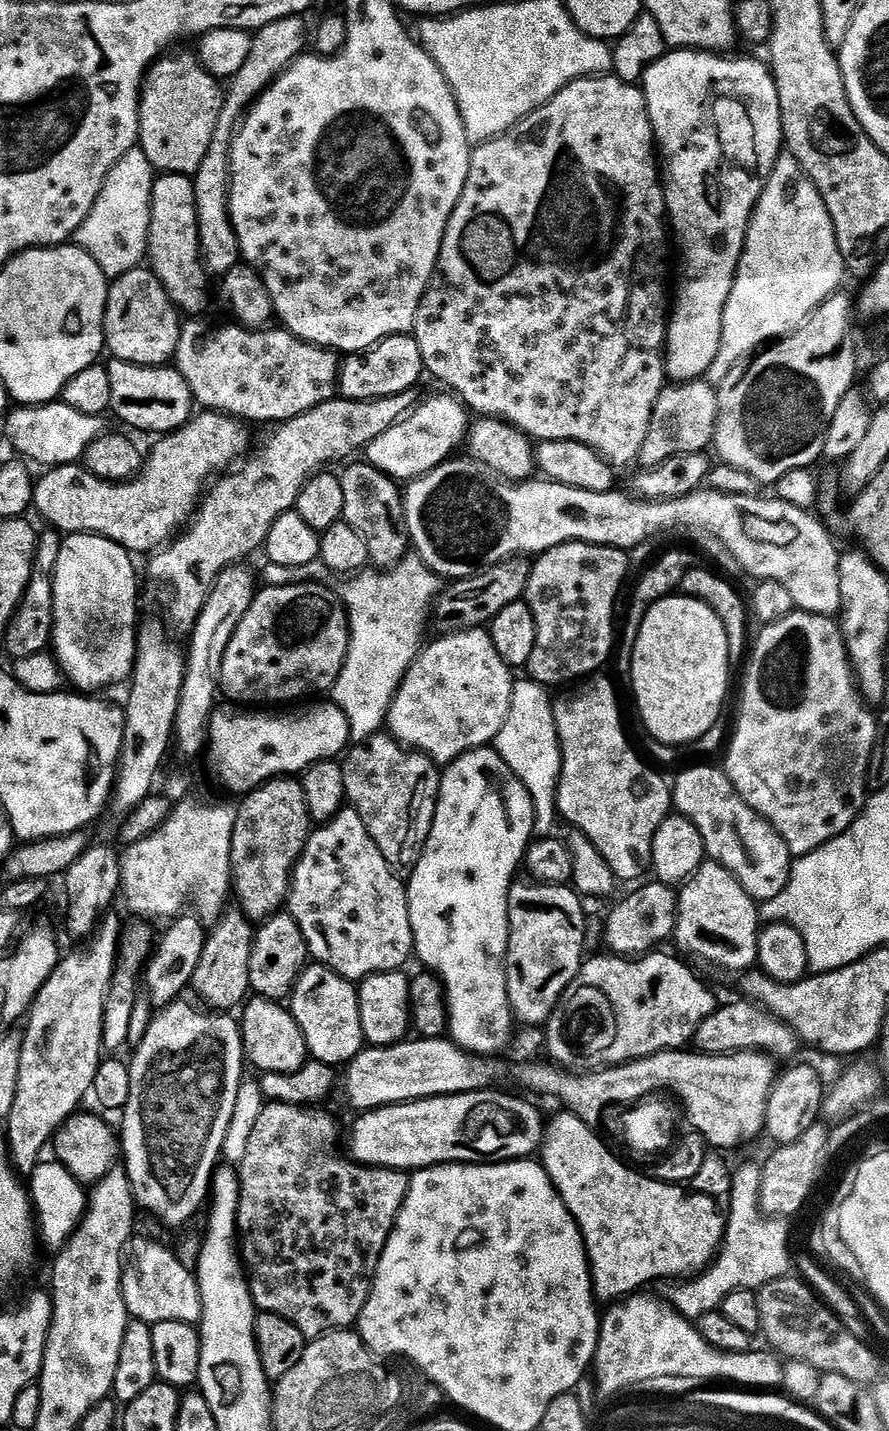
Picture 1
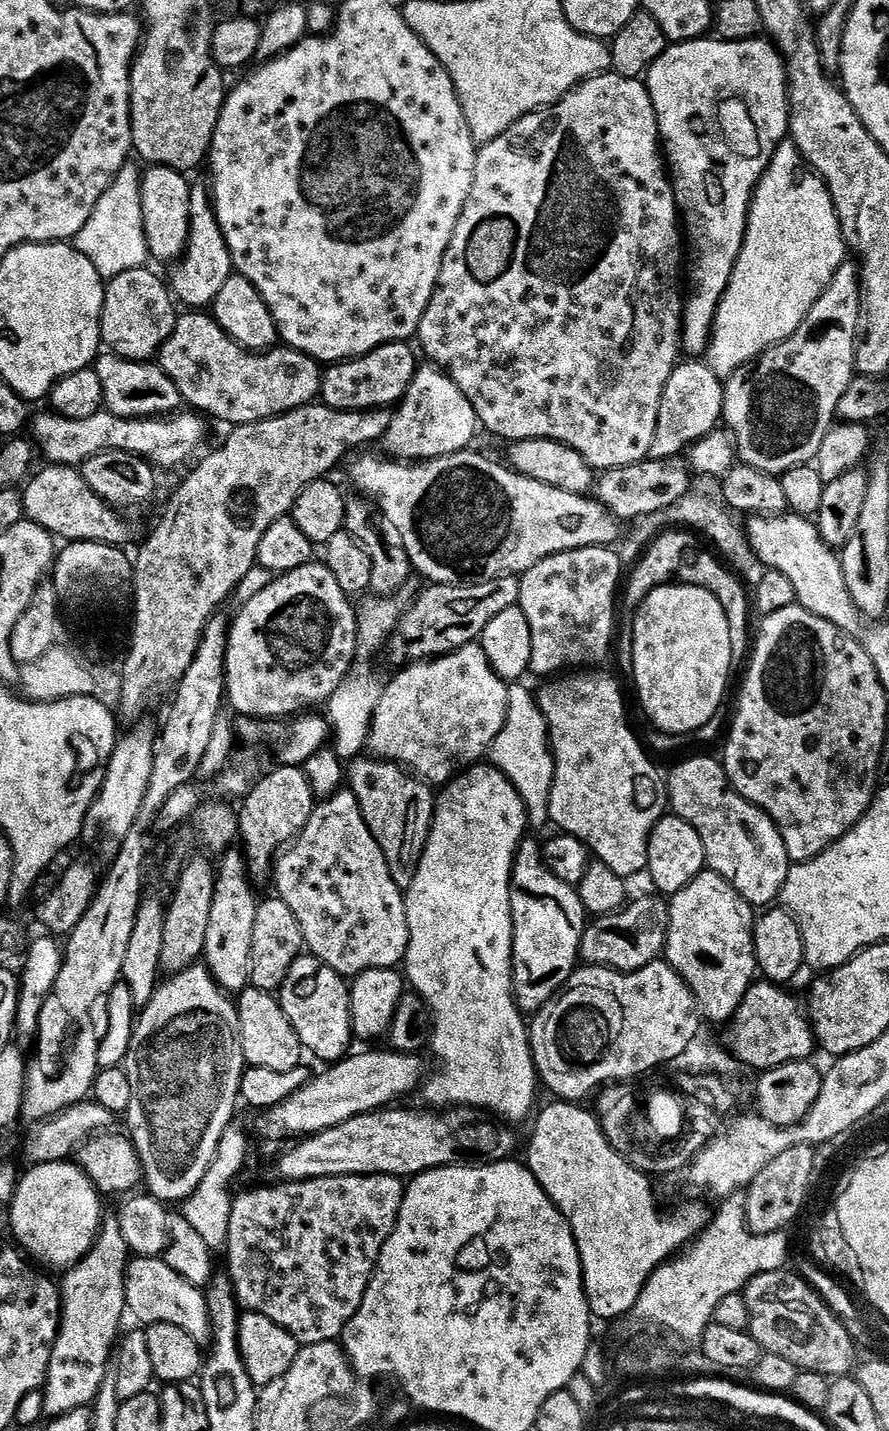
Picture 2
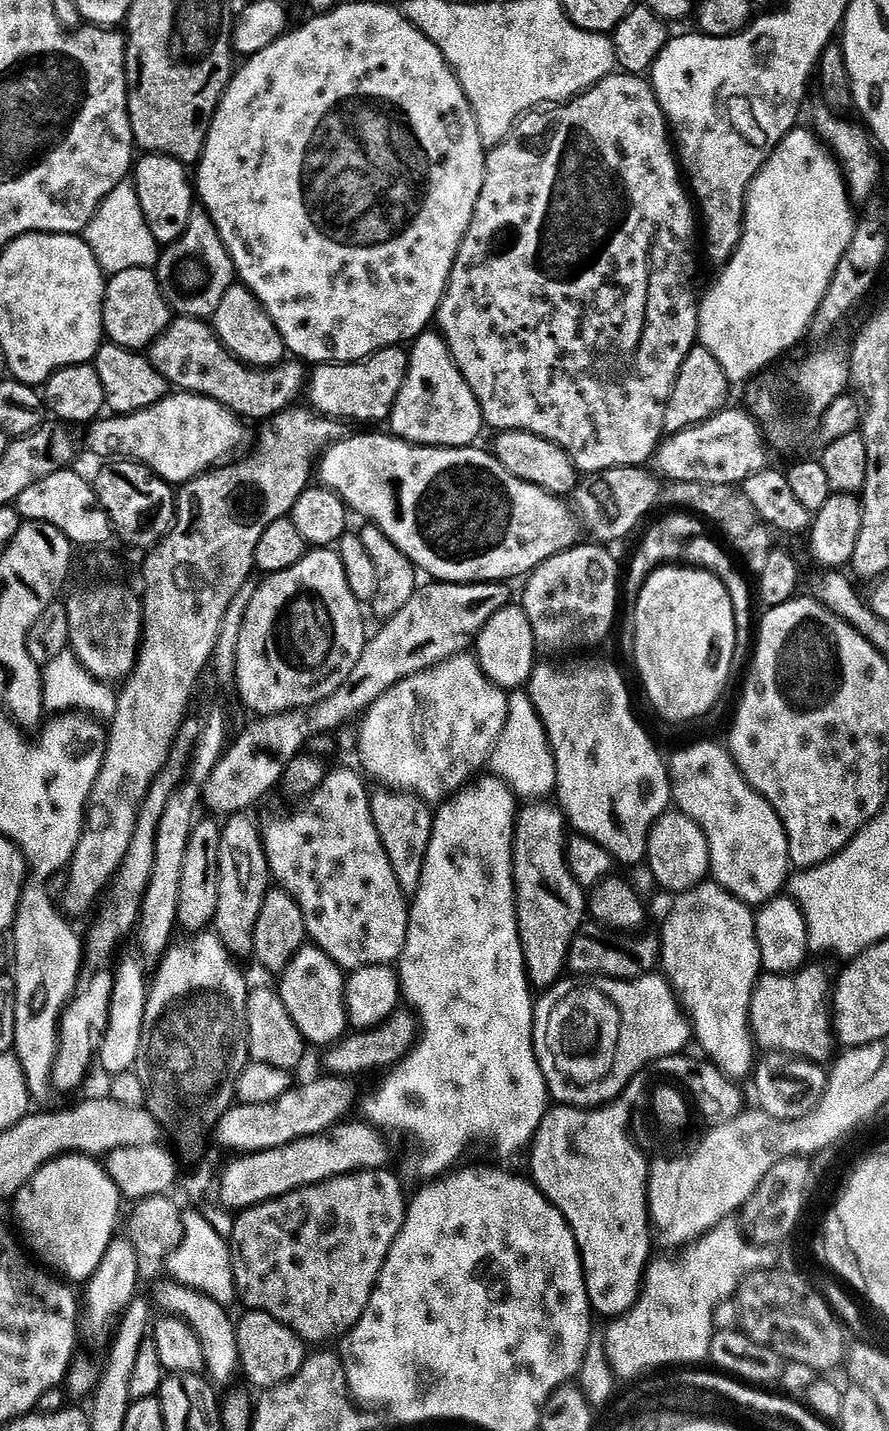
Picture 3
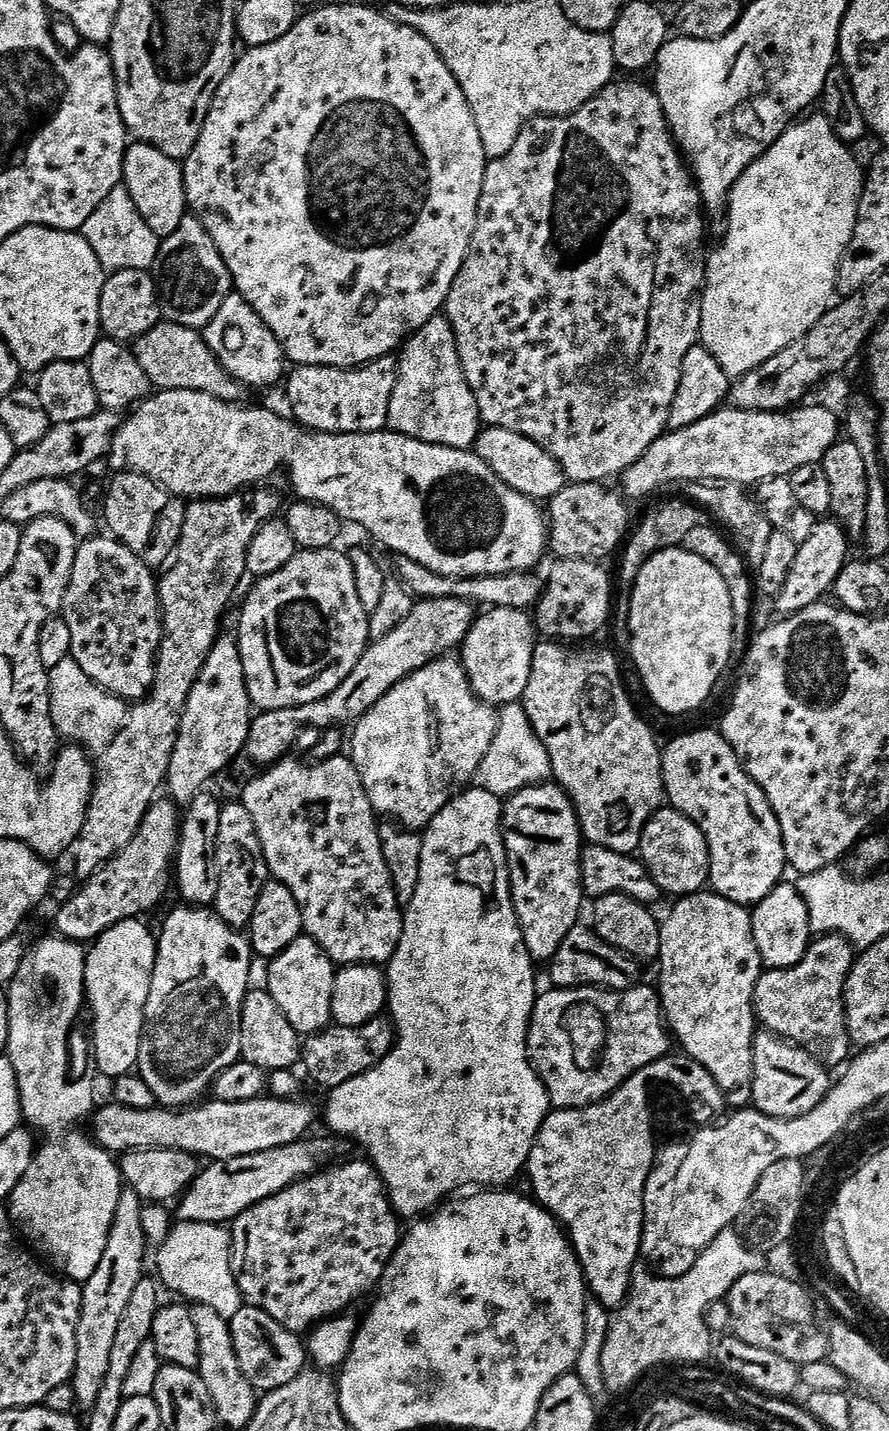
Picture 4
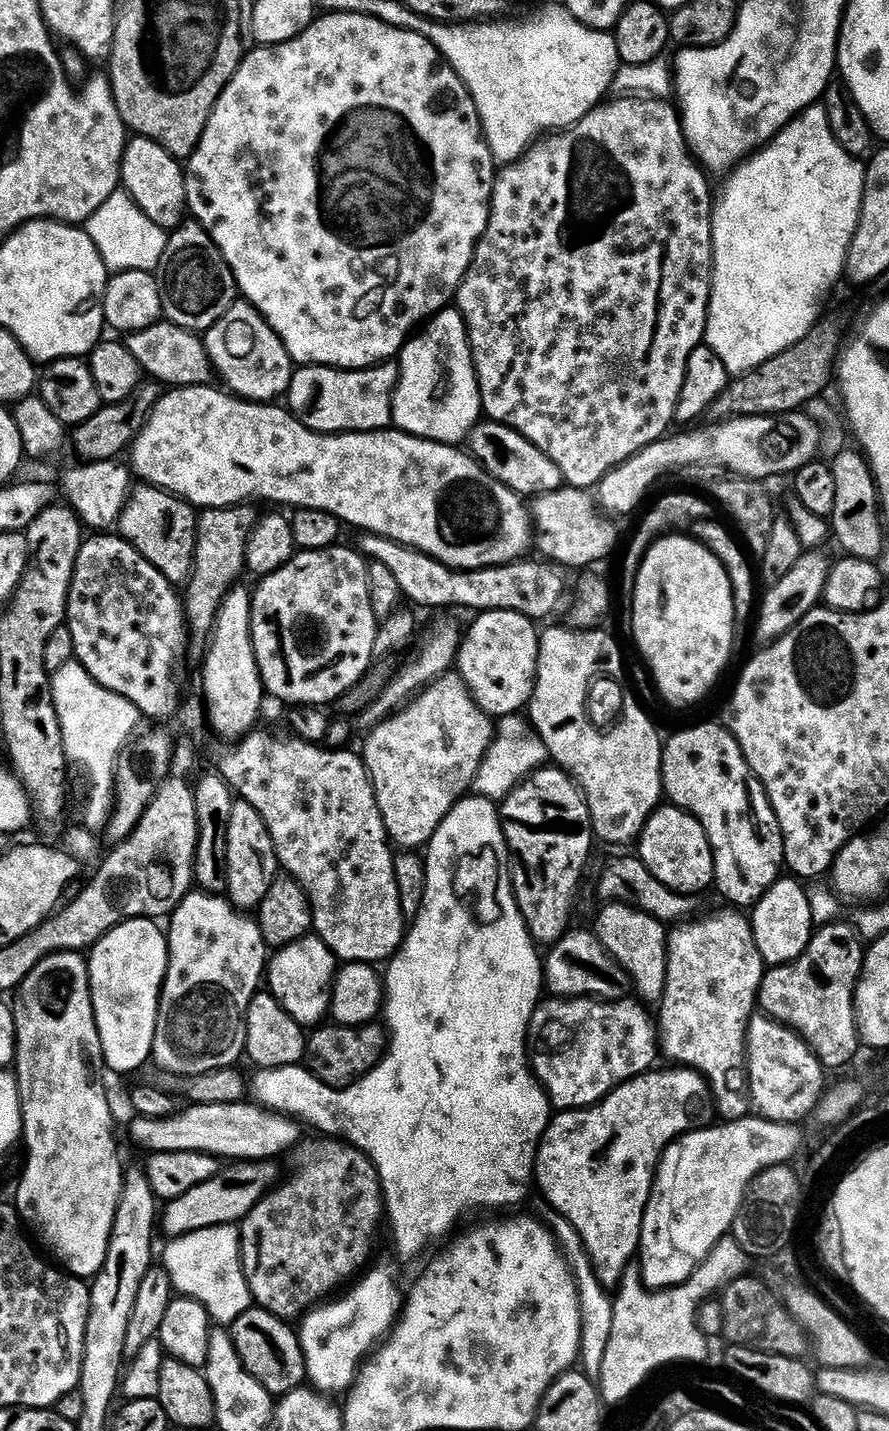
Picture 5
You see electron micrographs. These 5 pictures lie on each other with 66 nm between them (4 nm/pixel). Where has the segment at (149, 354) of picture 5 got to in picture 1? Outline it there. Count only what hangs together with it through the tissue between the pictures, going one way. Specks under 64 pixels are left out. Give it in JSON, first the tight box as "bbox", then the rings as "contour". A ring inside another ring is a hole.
{"bbox":[174,318,341,426],"contour":[[[204,318],[189,319],[192,321],[181,327],[174,366],[178,374],[186,378],[192,399],[201,409],[235,416],[241,422],[253,420],[256,424],[275,426],[298,414],[306,414],[306,410],[314,410],[314,406],[337,395],[341,361],[332,349],[306,342],[283,326],[265,326],[257,330],[227,322],[221,328],[212,328],[208,332],[207,322],[200,319]]]}

